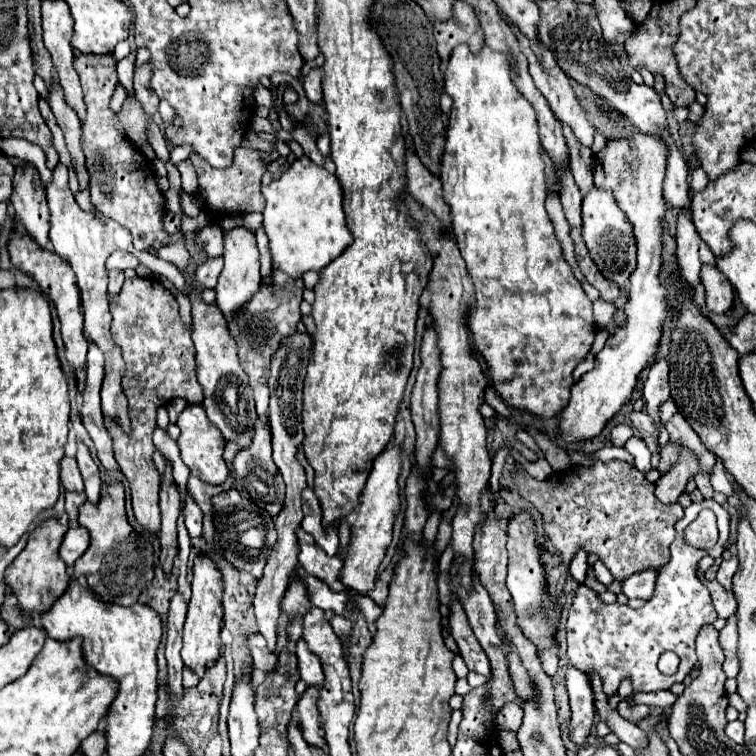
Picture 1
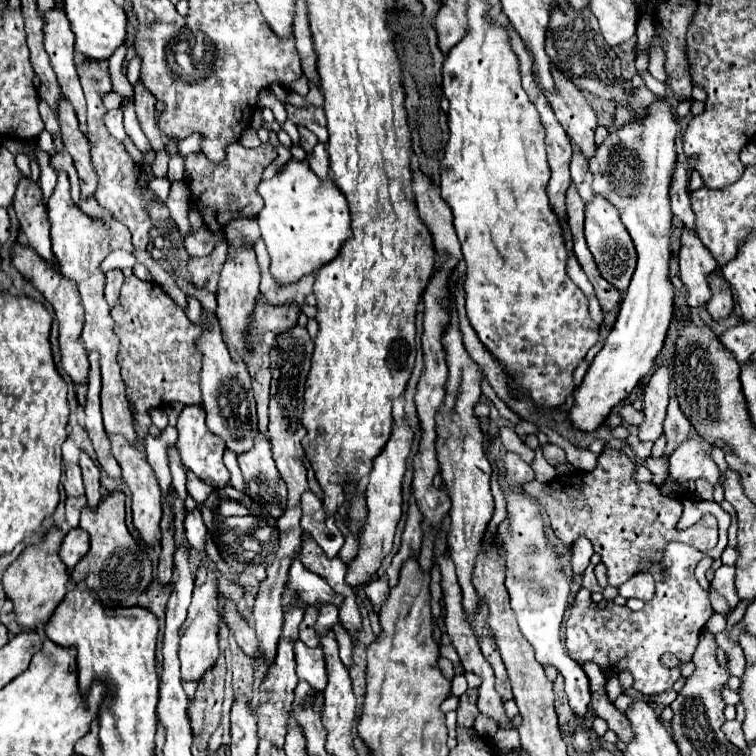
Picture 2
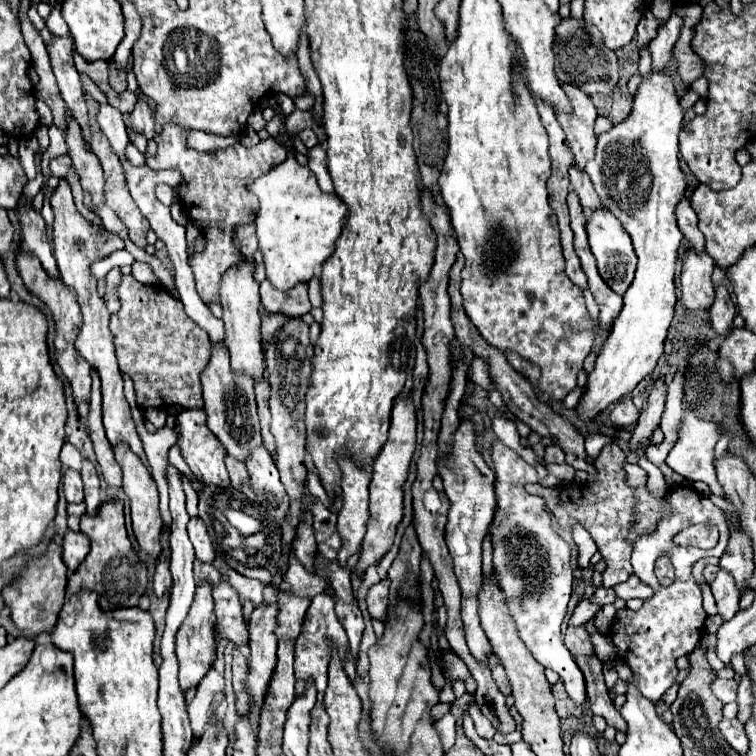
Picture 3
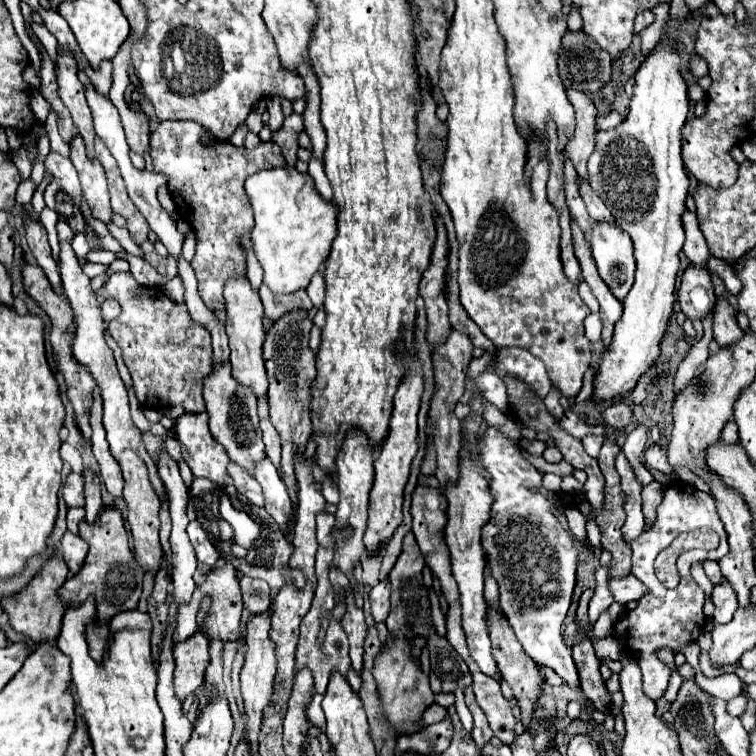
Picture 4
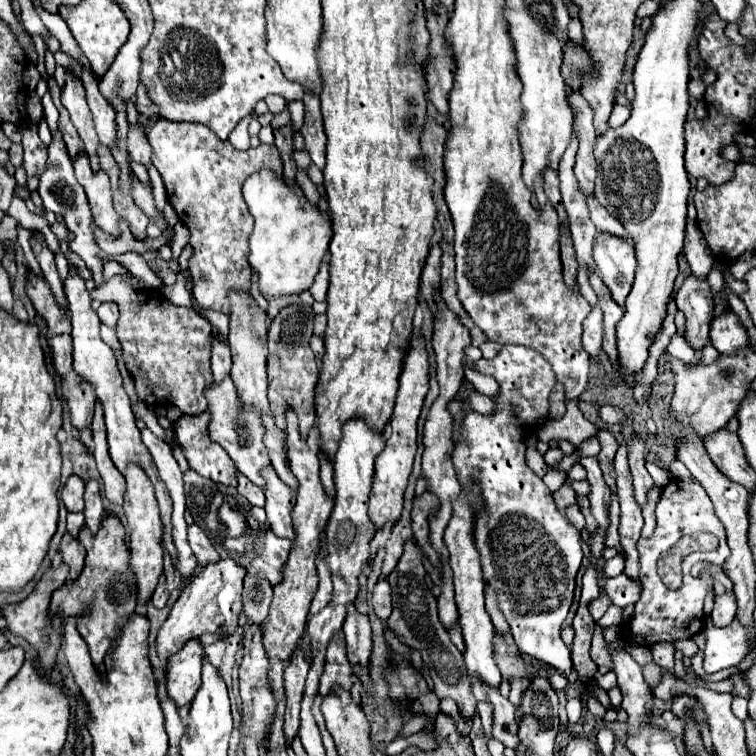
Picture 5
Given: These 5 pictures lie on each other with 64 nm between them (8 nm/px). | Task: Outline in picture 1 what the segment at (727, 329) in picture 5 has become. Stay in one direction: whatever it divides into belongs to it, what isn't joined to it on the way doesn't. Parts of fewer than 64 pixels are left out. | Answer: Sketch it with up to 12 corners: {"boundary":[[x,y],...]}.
{"boundary":[[716,266],[702,268],[706,308],[728,312],[734,288]]}

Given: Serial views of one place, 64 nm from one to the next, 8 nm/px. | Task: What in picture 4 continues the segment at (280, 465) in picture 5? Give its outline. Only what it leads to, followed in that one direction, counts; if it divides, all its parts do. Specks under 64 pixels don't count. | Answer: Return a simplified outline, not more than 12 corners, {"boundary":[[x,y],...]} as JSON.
{"boundary":[[268,398],[258,402],[266,456],[280,468],[280,436],[268,416]]}

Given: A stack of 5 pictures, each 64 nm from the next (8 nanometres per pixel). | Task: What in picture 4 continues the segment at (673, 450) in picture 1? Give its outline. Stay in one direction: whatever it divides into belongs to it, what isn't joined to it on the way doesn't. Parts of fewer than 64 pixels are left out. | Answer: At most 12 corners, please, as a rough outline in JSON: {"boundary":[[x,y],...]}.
{"boundary":[[656,478],[642,490],[642,510],[650,524],[664,496]]}

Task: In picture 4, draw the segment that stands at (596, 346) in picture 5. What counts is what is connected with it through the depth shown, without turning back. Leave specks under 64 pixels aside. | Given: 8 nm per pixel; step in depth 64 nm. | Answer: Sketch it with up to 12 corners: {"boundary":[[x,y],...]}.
{"boundary":[[598,314],[584,320],[586,338],[600,340],[602,322]]}

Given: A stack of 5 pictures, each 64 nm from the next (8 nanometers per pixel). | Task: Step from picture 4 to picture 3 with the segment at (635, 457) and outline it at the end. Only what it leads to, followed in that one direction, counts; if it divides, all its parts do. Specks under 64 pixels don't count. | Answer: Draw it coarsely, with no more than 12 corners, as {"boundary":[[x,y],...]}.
{"boundary":[[664,378],[654,380],[632,430],[632,448],[648,444],[666,404]]}

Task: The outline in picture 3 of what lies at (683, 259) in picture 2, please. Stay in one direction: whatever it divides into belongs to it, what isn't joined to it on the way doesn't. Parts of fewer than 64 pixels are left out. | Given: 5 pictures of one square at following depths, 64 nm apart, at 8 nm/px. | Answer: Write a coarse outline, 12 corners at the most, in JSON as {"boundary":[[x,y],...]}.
{"boundary":[[686,250],[682,306],[708,310],[714,302],[714,260]]}

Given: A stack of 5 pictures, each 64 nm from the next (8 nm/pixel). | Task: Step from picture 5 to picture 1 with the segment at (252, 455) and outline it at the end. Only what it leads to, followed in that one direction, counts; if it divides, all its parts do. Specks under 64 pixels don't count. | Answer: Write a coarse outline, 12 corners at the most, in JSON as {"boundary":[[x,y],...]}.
{"boundary":[[190,292],[206,414],[246,448],[258,416],[216,302]]}

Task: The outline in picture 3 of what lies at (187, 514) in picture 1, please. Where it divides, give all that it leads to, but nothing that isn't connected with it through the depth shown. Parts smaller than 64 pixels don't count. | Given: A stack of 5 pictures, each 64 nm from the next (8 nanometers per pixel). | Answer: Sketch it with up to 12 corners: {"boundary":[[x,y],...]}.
{"boundary":[[196,516],[188,536],[202,562],[214,562],[214,548],[206,524]]}

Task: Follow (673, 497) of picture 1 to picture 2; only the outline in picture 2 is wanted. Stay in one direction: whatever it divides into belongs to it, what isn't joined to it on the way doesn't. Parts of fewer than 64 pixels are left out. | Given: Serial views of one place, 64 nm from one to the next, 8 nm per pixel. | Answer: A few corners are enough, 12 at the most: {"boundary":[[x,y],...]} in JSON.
{"boundary":[[700,434],[670,454],[662,496],[676,496],[680,484],[706,478],[714,500],[724,500],[710,444]]}

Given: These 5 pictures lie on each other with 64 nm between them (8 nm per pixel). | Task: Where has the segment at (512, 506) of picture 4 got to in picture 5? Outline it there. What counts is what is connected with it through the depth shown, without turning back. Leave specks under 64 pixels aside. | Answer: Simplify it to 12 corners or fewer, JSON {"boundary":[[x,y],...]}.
{"boundary":[[514,344],[452,460],[518,648],[574,680],[580,532],[526,466],[556,378]]}

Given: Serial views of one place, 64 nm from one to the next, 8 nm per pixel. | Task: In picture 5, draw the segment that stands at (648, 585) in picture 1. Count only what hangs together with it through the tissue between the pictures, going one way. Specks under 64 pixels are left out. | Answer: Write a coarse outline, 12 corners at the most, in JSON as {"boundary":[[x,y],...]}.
{"boundary":[[630,576],[606,580],[604,590],[620,608],[638,602],[642,592]]}

